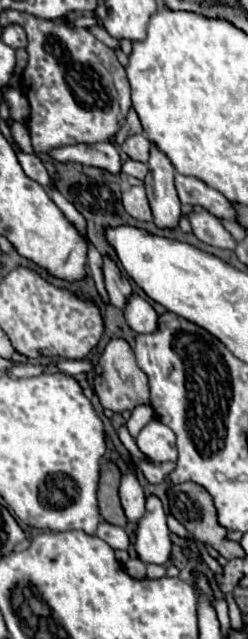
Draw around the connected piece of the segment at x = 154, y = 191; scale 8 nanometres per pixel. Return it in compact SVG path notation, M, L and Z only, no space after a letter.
M157 146L151 148L151 158L147 164L149 176L145 176L145 188L155 226L161 230L175 230L181 216L181 202L173 184L175 168L169 158L157 150Z

